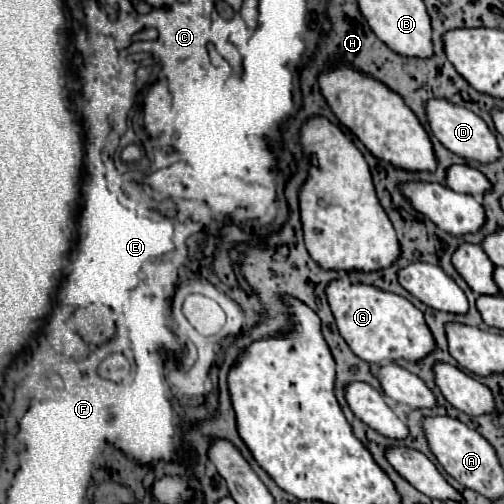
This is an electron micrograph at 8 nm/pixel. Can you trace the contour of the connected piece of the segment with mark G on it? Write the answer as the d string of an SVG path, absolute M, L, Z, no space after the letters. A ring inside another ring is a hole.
M333 280L327 288L327 296L341 336L349 348L367 364L387 364L397 360L421 362L437 348L423 312L403 296L381 292L365 284L355 286L345 280Z

